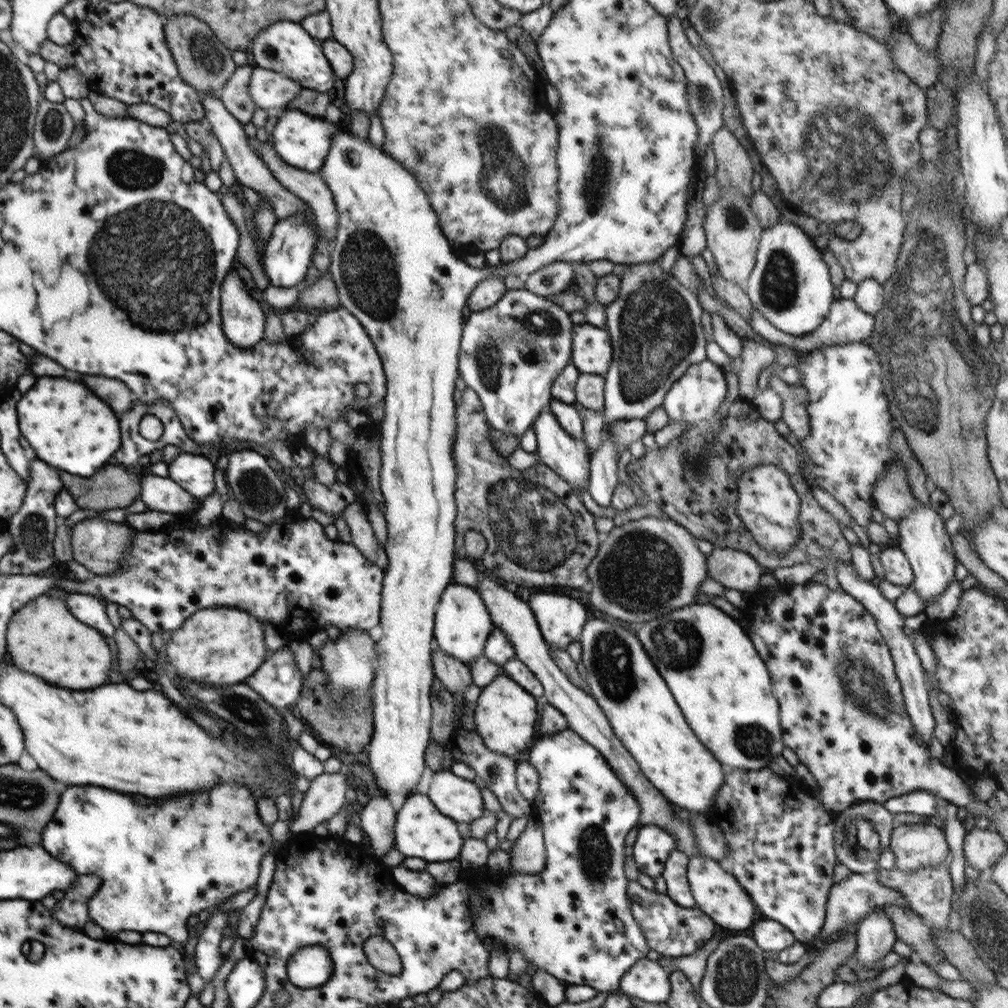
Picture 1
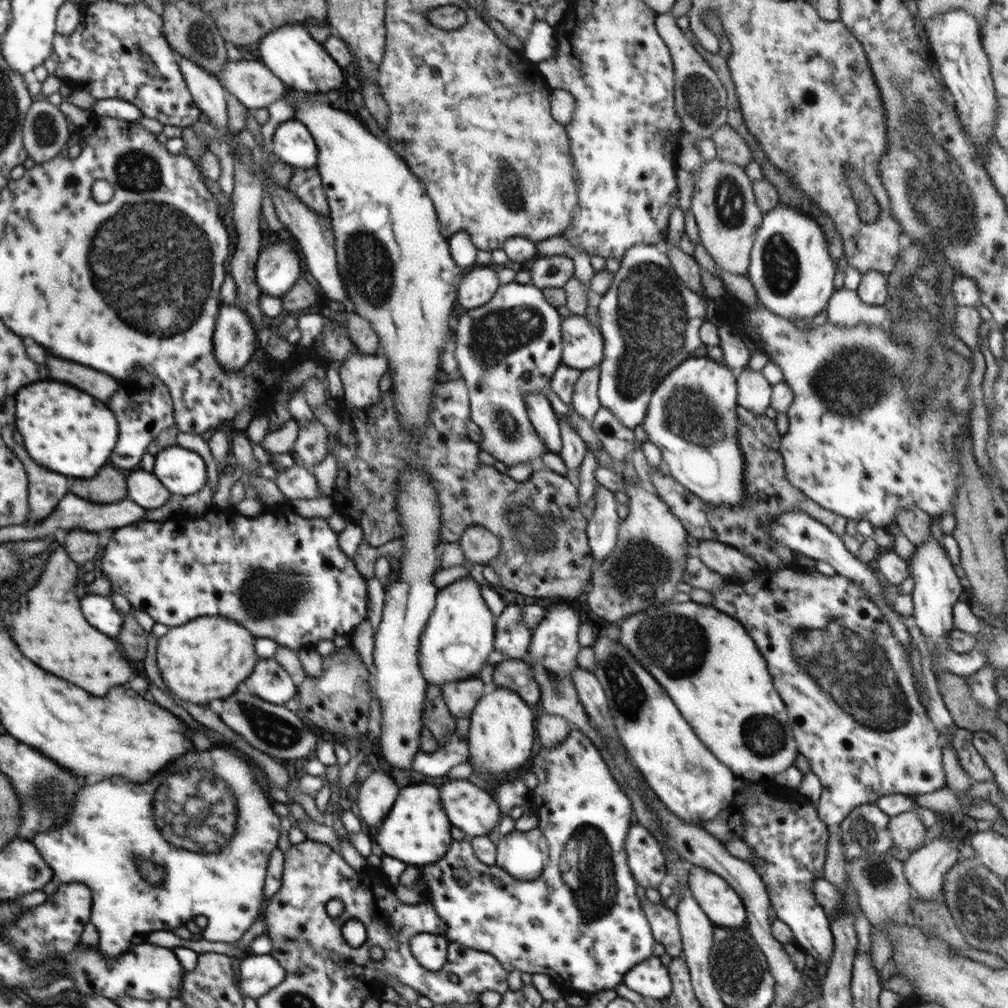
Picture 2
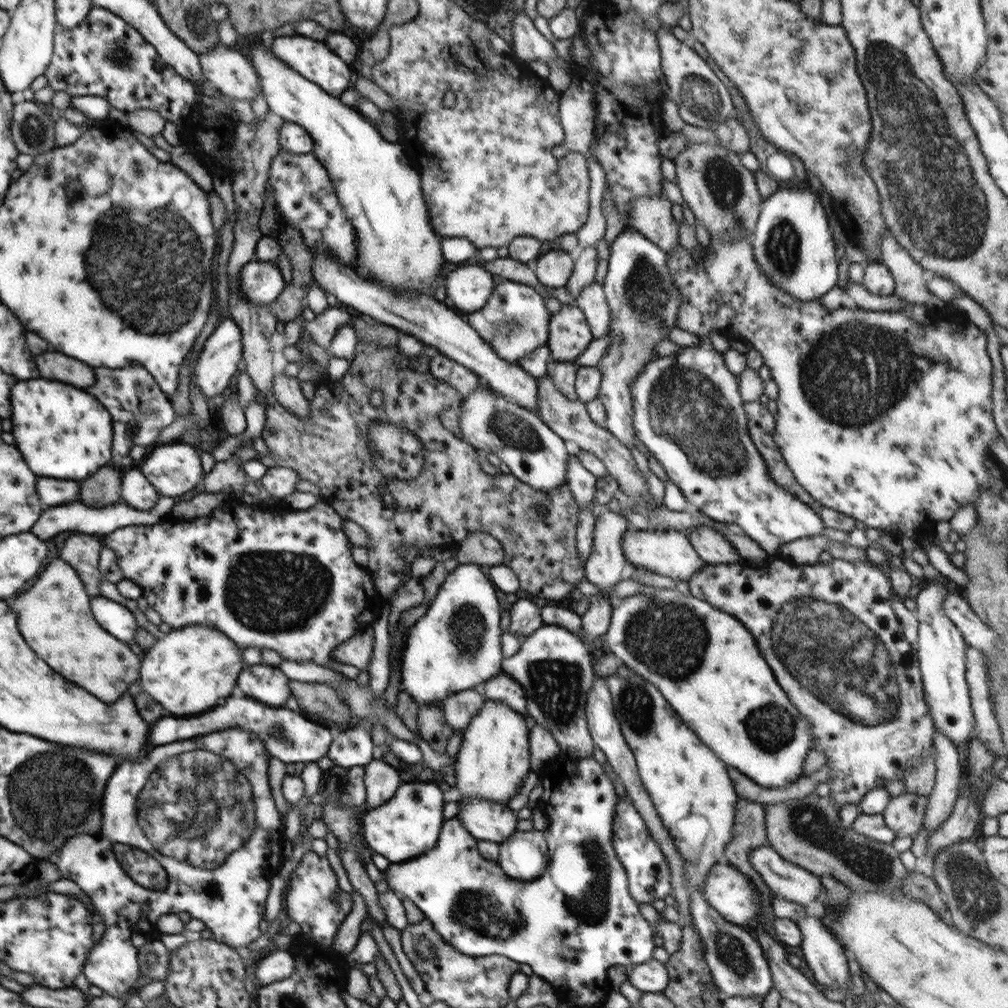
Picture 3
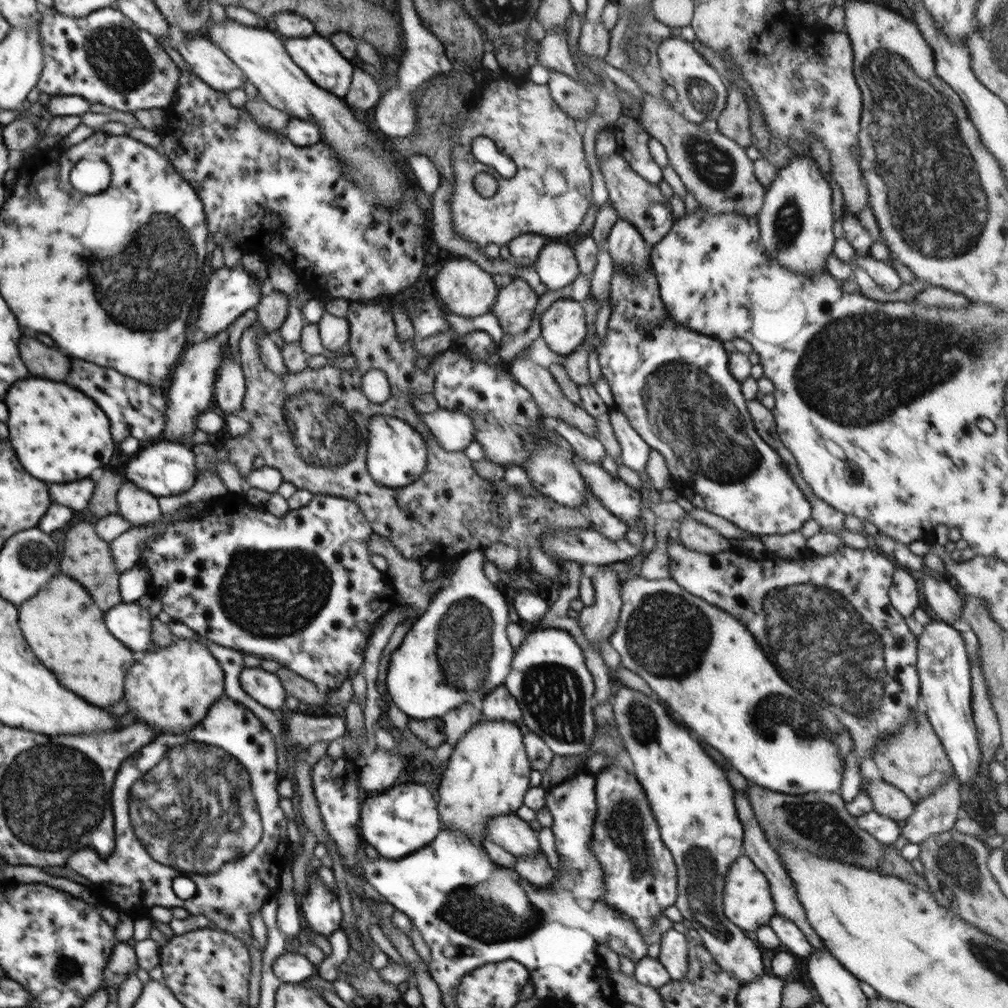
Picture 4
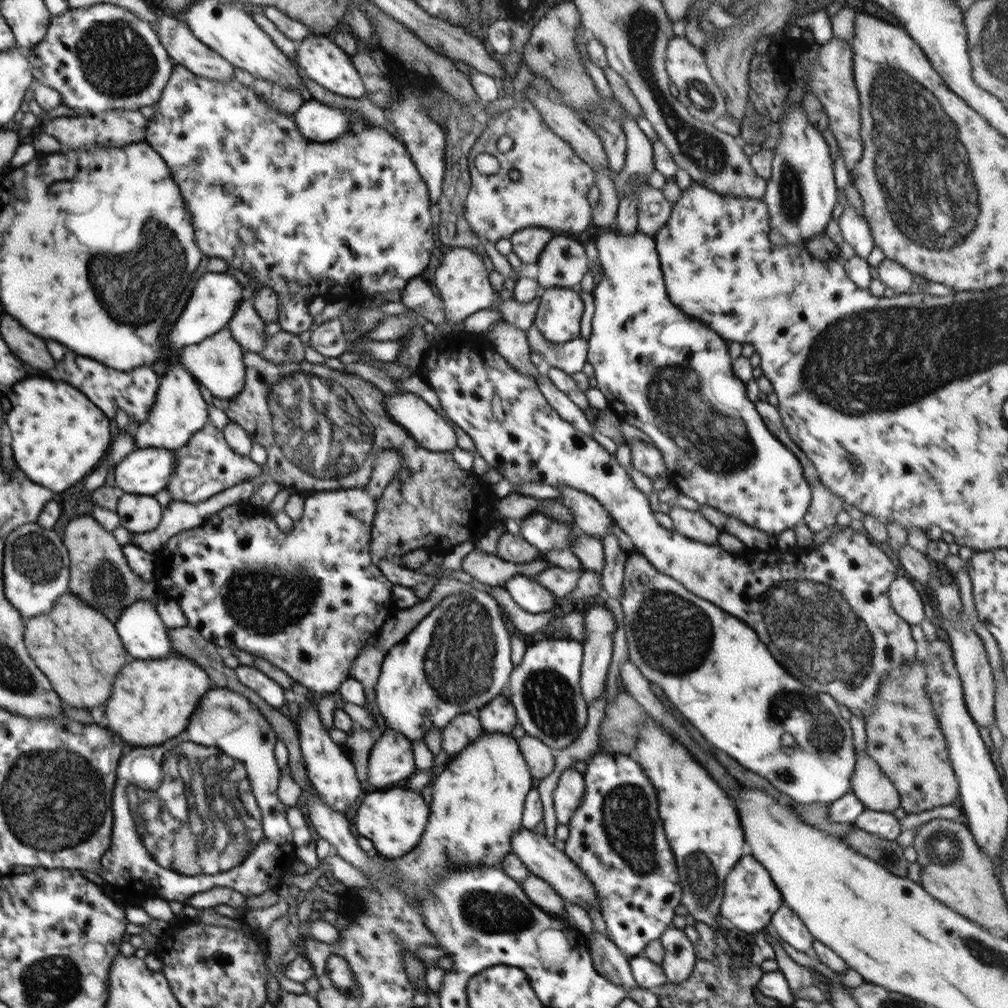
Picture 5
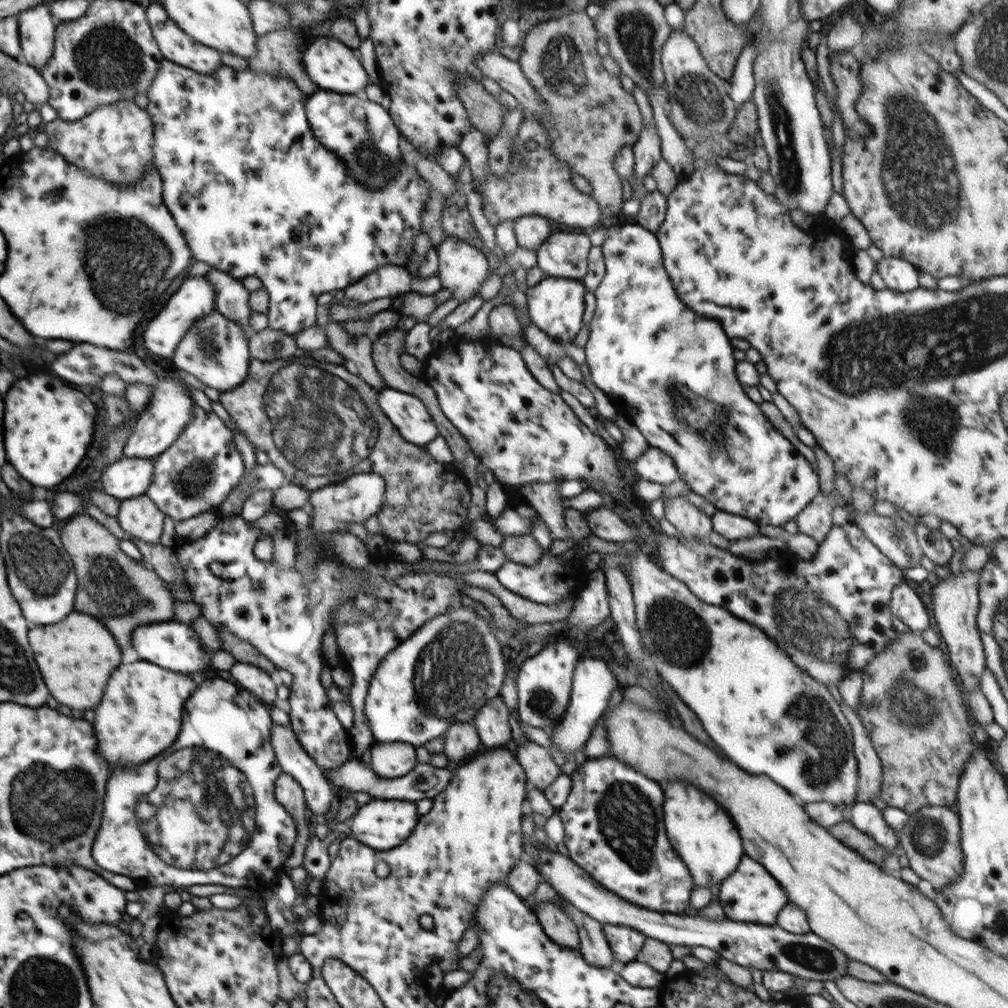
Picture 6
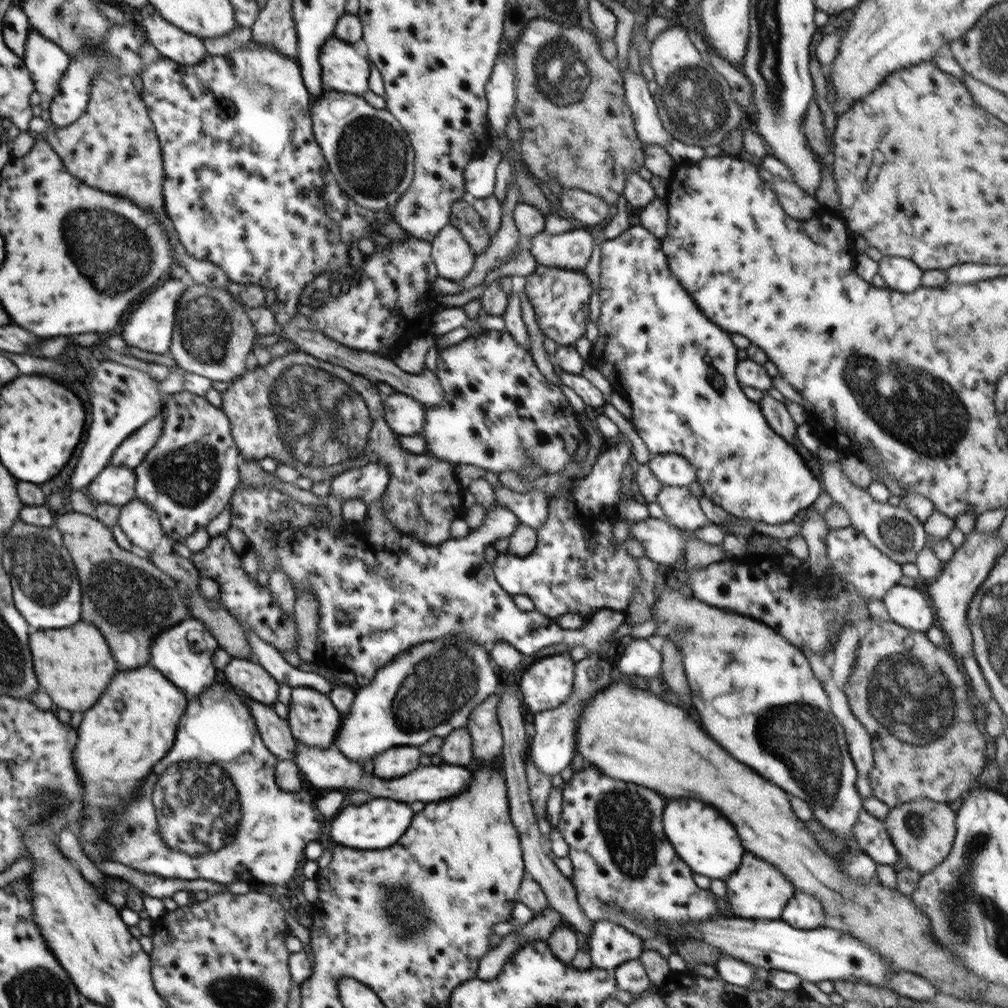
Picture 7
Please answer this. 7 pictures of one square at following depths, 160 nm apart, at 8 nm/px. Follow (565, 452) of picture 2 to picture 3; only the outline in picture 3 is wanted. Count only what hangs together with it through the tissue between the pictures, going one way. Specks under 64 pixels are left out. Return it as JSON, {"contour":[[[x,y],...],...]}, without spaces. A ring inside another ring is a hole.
{"contour":[[[570,455],[568,462],[567,486],[573,492],[575,501],[580,508],[588,507],[592,509],[595,518],[598,518],[604,506],[595,502],[594,493],[596,492],[597,479],[586,468],[581,465],[580,459],[576,455]]]}

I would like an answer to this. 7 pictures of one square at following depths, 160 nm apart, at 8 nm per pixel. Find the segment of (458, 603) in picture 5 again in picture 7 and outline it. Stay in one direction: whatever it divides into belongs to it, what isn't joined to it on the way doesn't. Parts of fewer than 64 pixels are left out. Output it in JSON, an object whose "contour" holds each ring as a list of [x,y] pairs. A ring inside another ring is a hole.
{"contour":[[[448,635],[410,647],[379,668],[366,686],[356,688],[350,712],[342,714],[334,745],[364,767],[370,766],[377,754],[392,746],[420,746],[433,736],[448,736],[454,728],[464,727],[472,710],[488,698],[488,694],[494,695],[496,686],[500,685],[490,662],[489,648],[472,642],[466,635]]]}

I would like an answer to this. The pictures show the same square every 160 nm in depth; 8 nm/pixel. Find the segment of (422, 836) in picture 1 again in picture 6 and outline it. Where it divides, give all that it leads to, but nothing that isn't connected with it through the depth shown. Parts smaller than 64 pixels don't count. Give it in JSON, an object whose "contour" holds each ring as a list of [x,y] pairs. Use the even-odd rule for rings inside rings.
{"contour":[[[402,799],[372,800],[354,814],[352,832],[348,830],[347,835],[375,852],[388,851],[404,843],[412,835],[416,824],[418,824],[418,808],[414,802]]]}

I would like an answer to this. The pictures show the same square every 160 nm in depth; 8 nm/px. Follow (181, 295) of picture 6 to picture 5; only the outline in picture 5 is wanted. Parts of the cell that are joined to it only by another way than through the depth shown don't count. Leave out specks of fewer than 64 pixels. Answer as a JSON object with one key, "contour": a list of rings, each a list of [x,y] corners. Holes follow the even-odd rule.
{"contour":[[[208,271],[200,276],[193,290],[192,298],[188,299],[182,314],[166,336],[167,344],[164,344],[164,348],[177,350],[182,346],[198,344],[212,335],[220,333],[223,328],[228,326],[245,293],[247,293],[246,288],[231,271],[223,273]]]}

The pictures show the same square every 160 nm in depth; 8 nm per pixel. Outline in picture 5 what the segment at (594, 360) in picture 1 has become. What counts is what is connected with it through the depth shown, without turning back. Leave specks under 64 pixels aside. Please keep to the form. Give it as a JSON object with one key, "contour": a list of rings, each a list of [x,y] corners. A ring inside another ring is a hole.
{"contour":[[[552,287],[543,289],[540,298],[533,326],[542,337],[558,345],[579,338],[585,308],[578,291]]]}

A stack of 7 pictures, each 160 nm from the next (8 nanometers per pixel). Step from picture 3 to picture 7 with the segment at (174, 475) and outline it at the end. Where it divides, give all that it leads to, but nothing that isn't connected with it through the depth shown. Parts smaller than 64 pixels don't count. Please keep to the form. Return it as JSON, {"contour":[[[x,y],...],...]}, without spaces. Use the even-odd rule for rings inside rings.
{"contour":[[[108,464],[90,482],[88,490],[92,496],[92,502],[123,507],[136,499],[135,486],[136,474],[132,469]]]}

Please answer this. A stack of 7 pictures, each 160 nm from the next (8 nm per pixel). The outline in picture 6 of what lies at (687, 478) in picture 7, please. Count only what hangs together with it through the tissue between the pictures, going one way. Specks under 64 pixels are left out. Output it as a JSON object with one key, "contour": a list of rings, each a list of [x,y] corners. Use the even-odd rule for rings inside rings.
{"contour":[[[648,447],[632,463],[636,478],[664,486],[680,481],[673,458],[656,447]]]}

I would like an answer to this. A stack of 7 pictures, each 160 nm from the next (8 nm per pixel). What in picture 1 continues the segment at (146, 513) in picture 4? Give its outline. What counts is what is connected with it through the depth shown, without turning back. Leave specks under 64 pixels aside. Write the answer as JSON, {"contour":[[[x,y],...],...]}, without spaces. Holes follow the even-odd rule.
{"contour":[[[149,475],[139,477],[141,484],[140,500],[148,506],[148,510],[170,512],[173,515],[185,517],[186,512],[201,506],[202,501],[192,498],[184,488],[180,488],[174,480]],[[200,501],[200,504],[199,504]]]}

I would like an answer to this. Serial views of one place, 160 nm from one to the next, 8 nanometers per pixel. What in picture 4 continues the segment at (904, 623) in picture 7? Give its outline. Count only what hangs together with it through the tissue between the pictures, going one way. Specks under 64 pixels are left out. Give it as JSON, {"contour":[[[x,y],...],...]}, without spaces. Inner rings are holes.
{"contour":[[[896,569],[888,594],[892,606],[904,617],[914,616],[913,612],[920,602],[920,591],[918,591],[918,576],[906,569]]]}

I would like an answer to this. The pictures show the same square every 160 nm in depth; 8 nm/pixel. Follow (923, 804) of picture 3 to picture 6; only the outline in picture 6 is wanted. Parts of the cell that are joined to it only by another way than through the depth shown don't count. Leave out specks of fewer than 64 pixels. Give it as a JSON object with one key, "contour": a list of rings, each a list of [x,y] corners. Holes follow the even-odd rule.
{"contour":[[[843,700],[840,706],[853,730],[853,751],[858,773],[857,796],[859,801],[870,803],[873,798],[880,797],[882,762],[860,717]]]}

